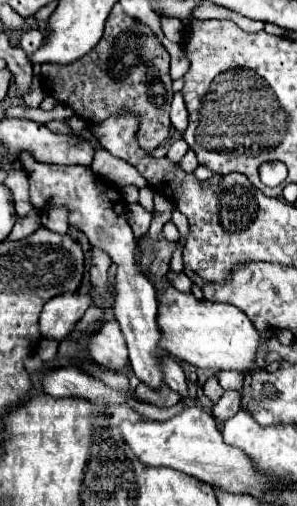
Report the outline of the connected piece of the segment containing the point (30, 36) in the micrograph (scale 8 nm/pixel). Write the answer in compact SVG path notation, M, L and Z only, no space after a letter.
M24 29L20 35L20 47L26 51L26 55L32 55L36 47L40 47L42 33L38 29Z

